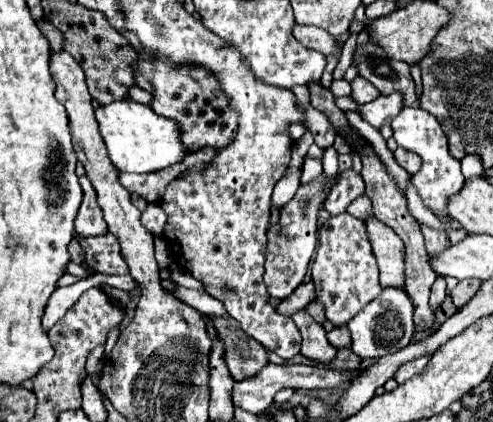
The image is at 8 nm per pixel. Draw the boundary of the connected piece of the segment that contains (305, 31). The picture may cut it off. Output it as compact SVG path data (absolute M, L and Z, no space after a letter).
M295 24L293 26L293 36L303 46L309 46L311 50L317 50L317 52L321 52L325 56L339 52L333 36L327 30L321 30L317 26L301 26L301 24Z

